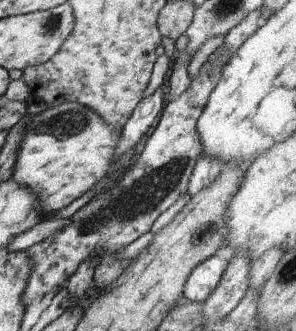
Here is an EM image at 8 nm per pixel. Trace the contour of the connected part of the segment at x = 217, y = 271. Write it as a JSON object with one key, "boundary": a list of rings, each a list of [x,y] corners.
{"boundary":[[[217,255],[210,256],[193,269],[189,278],[185,281],[183,295],[188,300],[202,302],[209,298],[209,295],[221,282],[228,262]]]}

